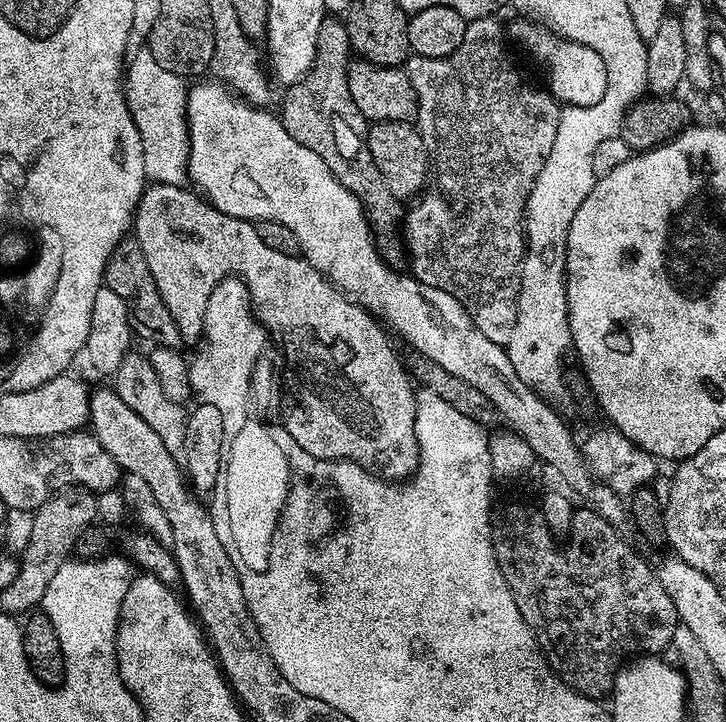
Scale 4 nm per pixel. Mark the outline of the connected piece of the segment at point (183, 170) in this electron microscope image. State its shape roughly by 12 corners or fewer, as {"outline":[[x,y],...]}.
{"outline":[[142,51],[124,99],[142,138],[144,175],[188,178],[185,77]]}

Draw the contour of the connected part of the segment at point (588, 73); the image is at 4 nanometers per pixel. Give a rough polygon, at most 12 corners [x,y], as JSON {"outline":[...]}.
{"outline":[[532,18],[506,32],[548,71],[561,105],[594,106],[606,66]]}

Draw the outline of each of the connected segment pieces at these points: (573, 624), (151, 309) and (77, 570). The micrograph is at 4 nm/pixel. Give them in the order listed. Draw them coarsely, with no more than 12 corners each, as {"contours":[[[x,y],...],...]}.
{"contours":[[[535,507],[494,558],[548,667],[604,698],[678,623],[593,508],[559,548]],[[125,238],[104,284],[128,307],[137,337],[181,347],[142,246]],[[127,555],[69,558],[42,611],[72,672],[116,661]]]}

